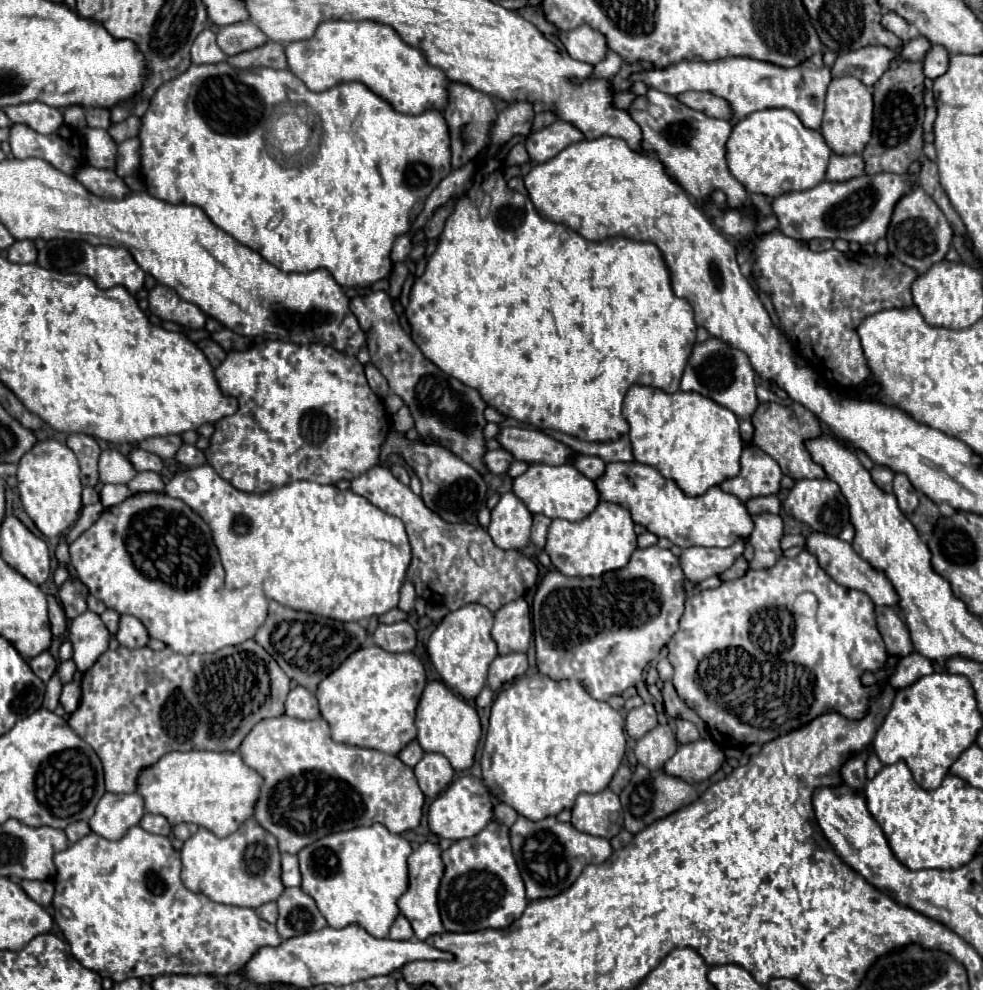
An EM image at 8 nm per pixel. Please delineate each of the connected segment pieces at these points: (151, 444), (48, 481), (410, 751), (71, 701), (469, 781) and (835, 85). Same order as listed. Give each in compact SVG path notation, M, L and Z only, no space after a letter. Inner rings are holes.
M159 436L159 438L147 438L137 442L137 448L153 452L161 458L173 458L181 444L183 444L181 436Z
M57 440L37 442L17 464L21 504L43 536L59 536L75 524L81 512L81 478L75 454Z
M413 740L413 742L409 742L397 756L399 756L399 760L405 762L407 766L415 766L415 764L419 762L419 758L423 756L423 750L421 750L421 746L417 744L417 740Z
M69 682L69 684L65 684L59 702L60 704L63 704L63 708L65 708L67 714L71 714L71 712L77 710L79 700L81 700L81 686L79 686L77 682Z
M461 776L455 782L451 782L451 786L431 802L427 812L427 826L439 838L461 840L479 834L479 830L483 830L483 826L487 826L491 818L493 818L493 804L489 800L489 792L483 786L483 782L475 776Z
M851 76L833 78L827 88L827 100L825 100L825 114L821 124L821 134L829 148L839 154L861 154L871 140L871 128L873 128L873 96L863 82Z

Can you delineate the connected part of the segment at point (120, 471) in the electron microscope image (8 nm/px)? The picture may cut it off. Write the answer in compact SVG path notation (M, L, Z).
M107 448L101 452L99 458L99 476L101 482L107 484L129 484L135 478L137 470L133 468L133 464L129 462L129 458L125 454L121 454L115 448Z

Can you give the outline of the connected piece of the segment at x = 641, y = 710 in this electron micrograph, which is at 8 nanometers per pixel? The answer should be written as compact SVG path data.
M643 704L639 708L629 710L627 714L627 734L631 738L641 738L643 734L647 734L649 730L653 730L657 726L657 712L653 708L653 704Z

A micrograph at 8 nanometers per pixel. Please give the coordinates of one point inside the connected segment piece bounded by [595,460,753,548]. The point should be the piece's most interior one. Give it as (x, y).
(715, 519)

